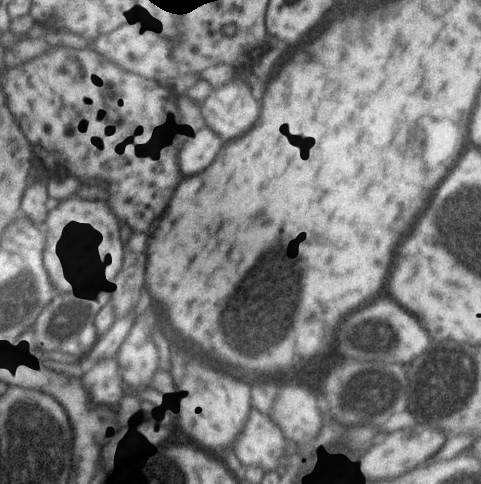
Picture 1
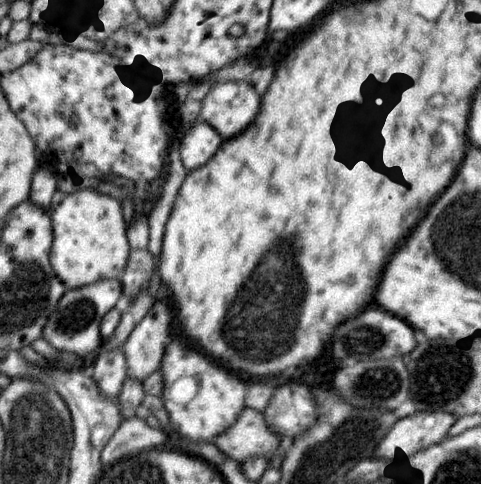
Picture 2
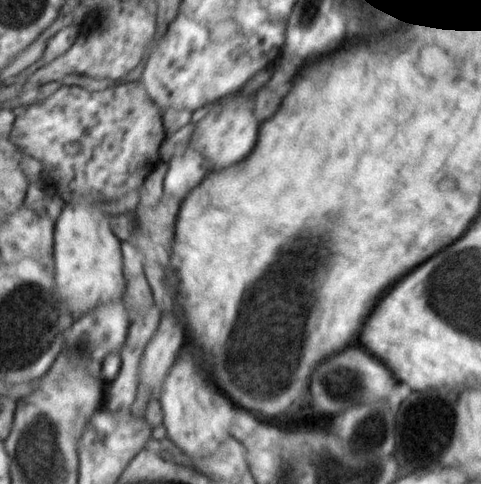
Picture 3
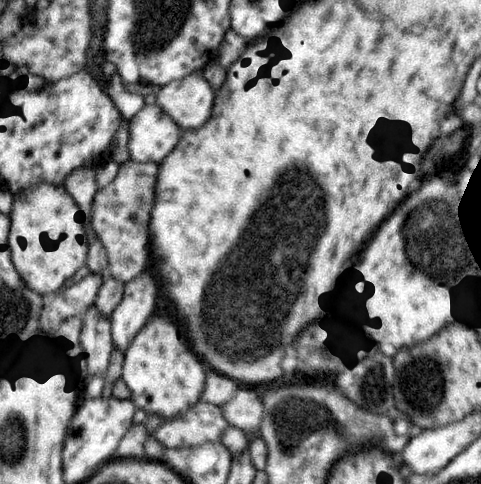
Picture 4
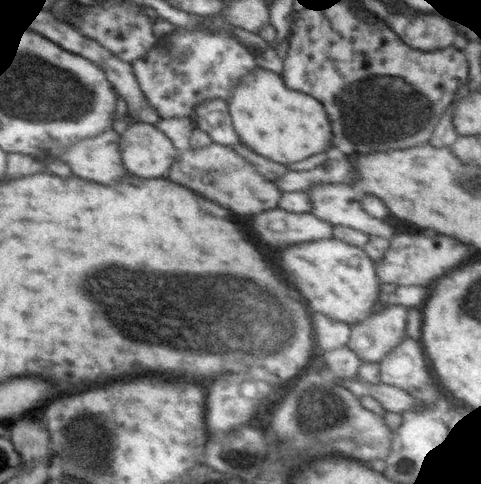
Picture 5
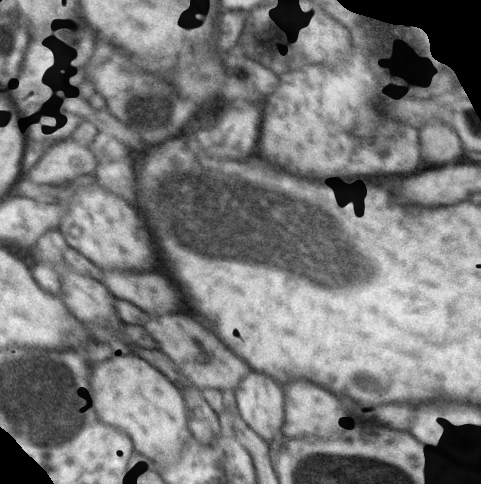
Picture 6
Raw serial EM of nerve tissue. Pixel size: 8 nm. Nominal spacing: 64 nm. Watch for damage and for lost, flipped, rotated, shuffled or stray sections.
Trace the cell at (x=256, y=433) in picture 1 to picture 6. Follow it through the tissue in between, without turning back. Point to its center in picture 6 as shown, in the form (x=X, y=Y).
(x=67, y=159)

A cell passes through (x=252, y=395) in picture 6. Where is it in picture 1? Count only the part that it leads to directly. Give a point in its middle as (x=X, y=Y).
(x=196, y=155)

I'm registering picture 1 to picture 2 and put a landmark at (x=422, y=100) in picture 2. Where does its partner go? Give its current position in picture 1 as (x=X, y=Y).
(x=428, y=94)

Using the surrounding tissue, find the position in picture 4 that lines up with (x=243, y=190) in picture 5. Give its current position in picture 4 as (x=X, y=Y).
(x=131, y=236)

